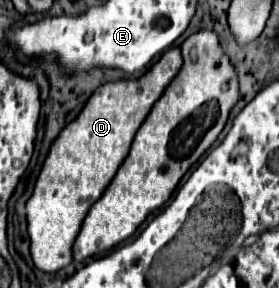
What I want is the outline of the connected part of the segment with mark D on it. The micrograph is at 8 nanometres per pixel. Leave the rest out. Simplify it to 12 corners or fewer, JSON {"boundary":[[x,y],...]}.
{"boundary":[[169,48],[63,128],[27,200],[33,264],[57,272],[135,132],[179,74]]}

